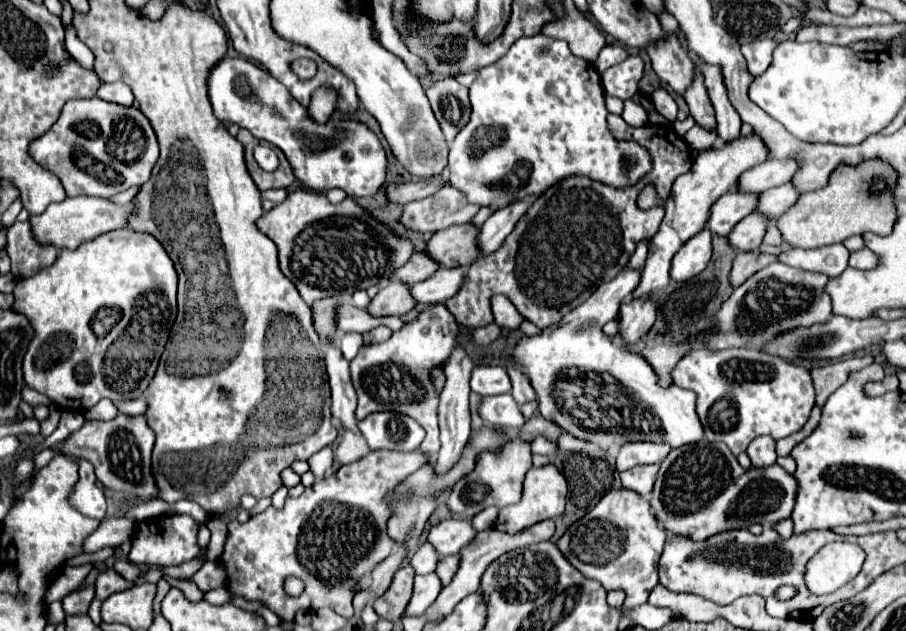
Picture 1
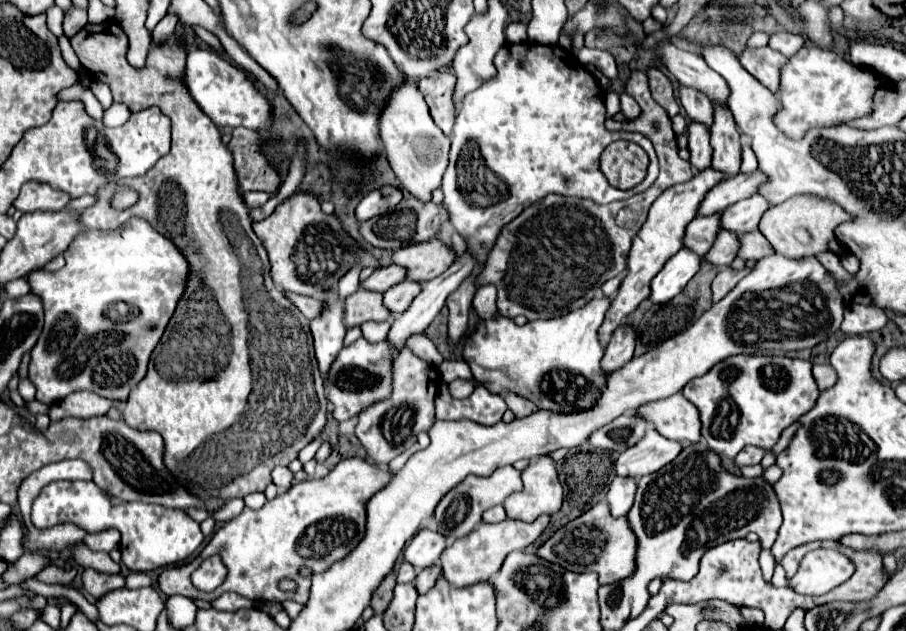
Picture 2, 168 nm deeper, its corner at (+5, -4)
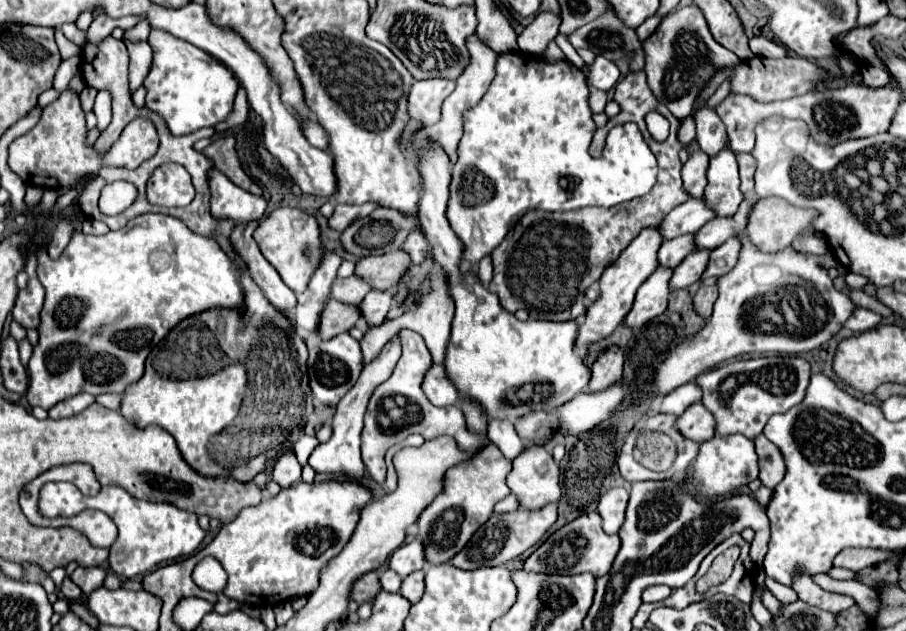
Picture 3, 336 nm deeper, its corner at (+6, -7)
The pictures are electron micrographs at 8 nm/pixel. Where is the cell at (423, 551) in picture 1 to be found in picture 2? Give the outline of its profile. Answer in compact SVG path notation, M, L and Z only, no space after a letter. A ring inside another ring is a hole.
M403 562L397 574L397 582L413 582L417 578L417 570L413 566L409 566L409 562Z

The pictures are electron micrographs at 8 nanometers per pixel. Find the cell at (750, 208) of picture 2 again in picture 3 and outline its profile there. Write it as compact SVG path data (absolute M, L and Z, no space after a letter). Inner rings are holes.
M744 201L734 217L716 217L716 219L708 221L700 229L700 233L694 235L694 249L712 251L712 249L720 247L732 235L740 233L740 229L746 229L750 209L752 209L752 203Z

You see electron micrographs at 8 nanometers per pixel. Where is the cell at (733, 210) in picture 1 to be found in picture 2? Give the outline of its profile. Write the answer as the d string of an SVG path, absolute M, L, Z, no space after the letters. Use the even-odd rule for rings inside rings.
M711 214L709 218L695 216L693 222L689 222L687 226L685 246L697 252L699 256L705 256L711 250L719 230L721 230L721 214Z

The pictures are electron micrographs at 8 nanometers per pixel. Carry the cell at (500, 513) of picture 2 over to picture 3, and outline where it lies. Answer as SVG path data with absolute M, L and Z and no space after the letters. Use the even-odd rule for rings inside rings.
M510 493L508 497L504 497L498 505L496 505L496 509L494 509L494 513L510 513L510 511L516 511L518 509L518 501L516 501L516 497Z

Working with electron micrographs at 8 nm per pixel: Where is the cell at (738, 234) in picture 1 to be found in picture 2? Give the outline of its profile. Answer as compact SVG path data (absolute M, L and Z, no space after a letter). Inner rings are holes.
M721 230L705 260L715 266L729 266L737 256L737 238L739 234L729 234L729 230Z

